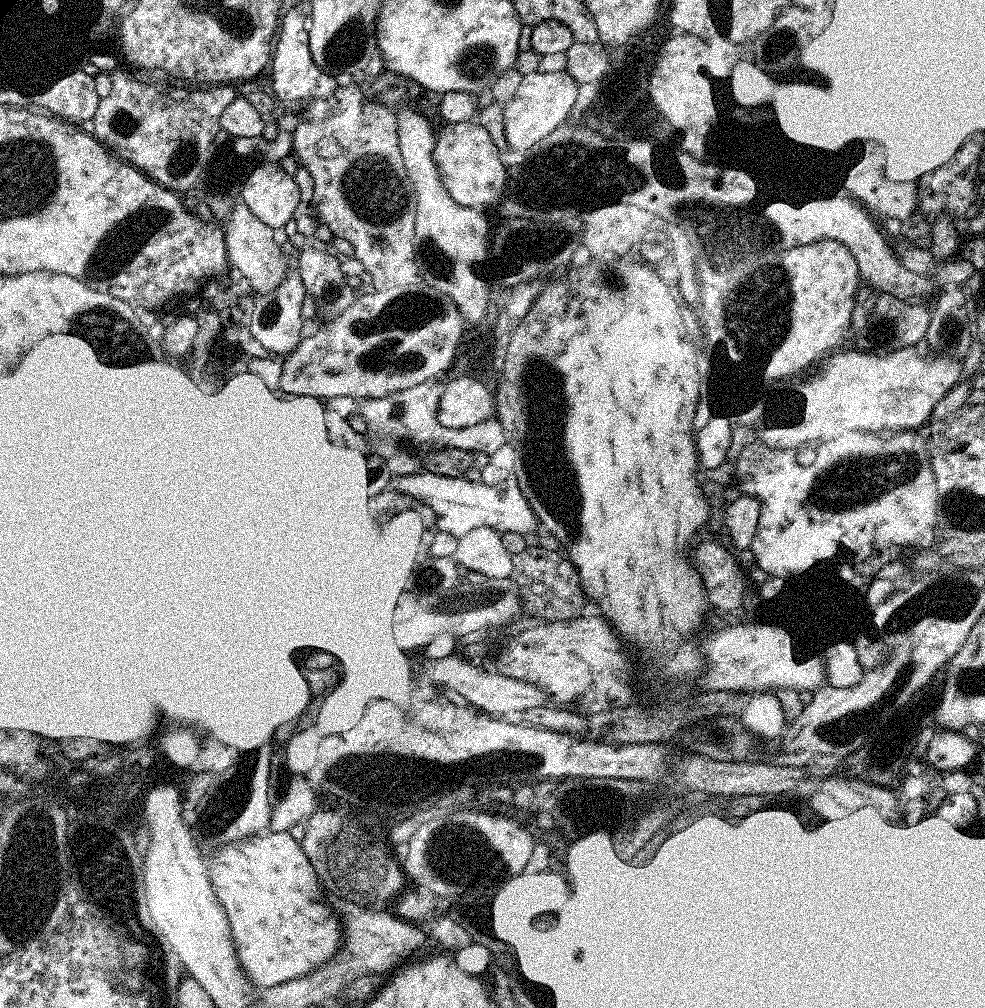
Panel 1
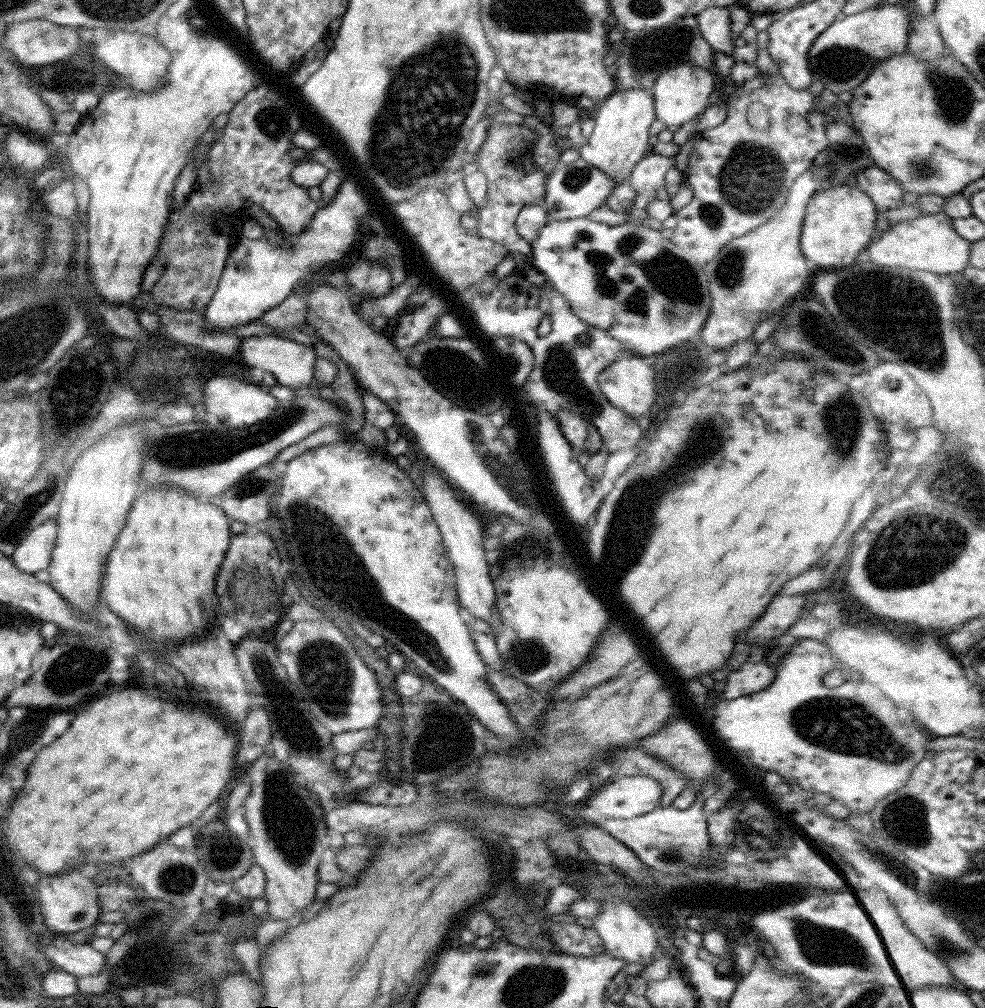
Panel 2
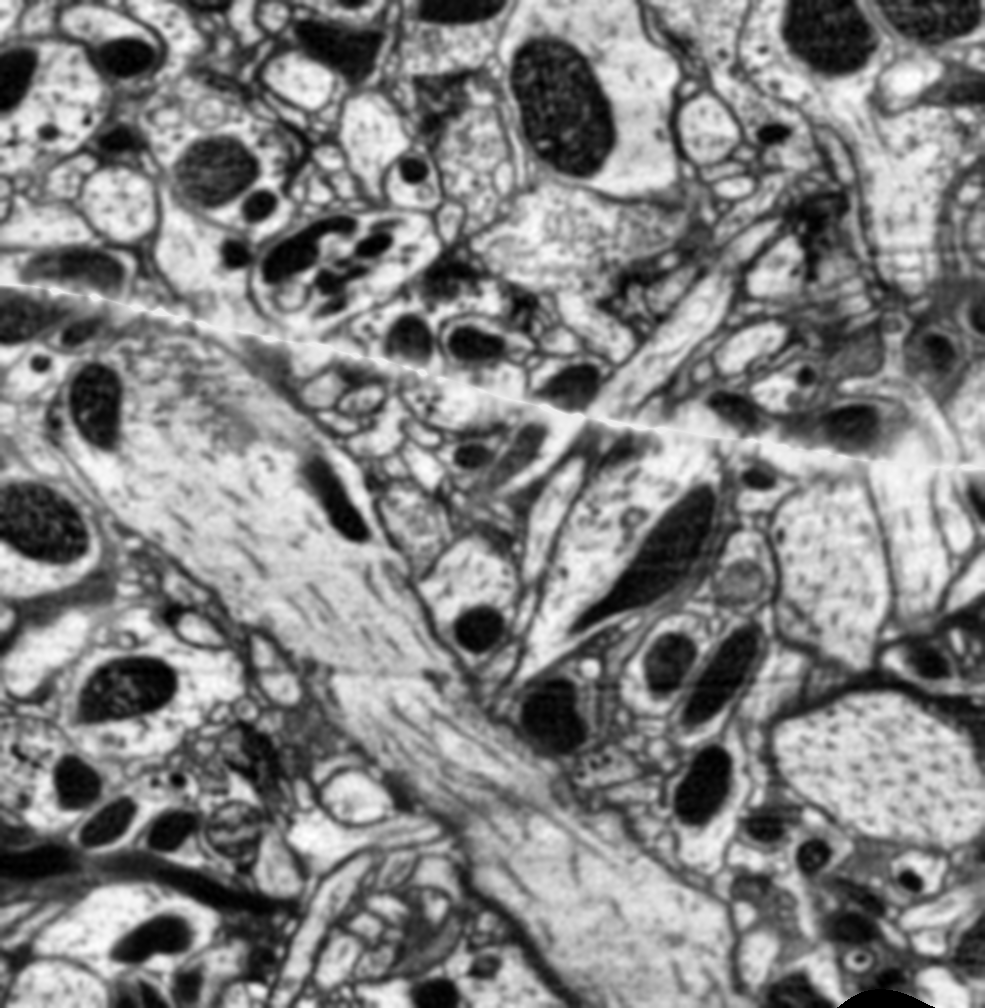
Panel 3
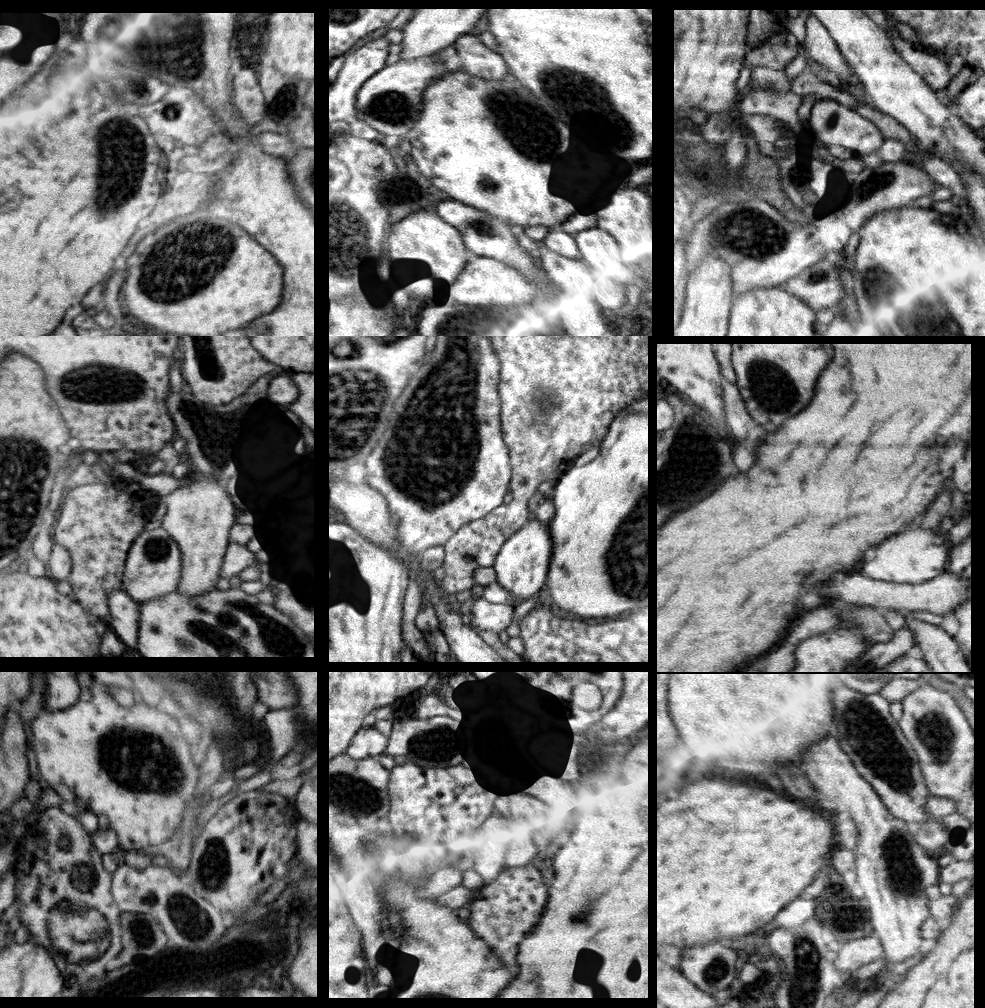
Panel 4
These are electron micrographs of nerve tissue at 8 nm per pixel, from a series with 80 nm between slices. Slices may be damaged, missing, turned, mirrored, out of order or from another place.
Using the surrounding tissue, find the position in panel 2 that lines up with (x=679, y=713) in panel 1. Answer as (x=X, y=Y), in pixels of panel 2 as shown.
(x=586, y=736)

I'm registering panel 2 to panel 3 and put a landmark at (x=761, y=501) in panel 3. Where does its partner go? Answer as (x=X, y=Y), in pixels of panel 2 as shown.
(x=237, y=514)

